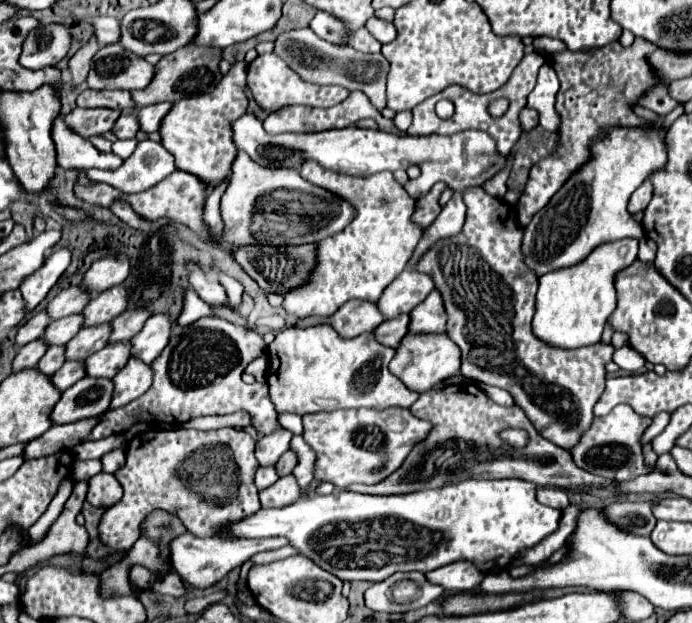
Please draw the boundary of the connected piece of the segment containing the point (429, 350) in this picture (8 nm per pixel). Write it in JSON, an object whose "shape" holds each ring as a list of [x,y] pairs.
{"shape":[[[407,334],[401,340],[401,346],[397,348],[395,358],[389,362],[389,370],[401,378],[401,382],[415,392],[427,392],[435,384],[459,374],[461,366],[461,352],[455,342],[449,340],[449,336],[443,334]]]}

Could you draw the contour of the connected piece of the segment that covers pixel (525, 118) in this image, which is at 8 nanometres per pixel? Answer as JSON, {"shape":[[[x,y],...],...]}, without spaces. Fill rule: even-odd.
{"shape":[[[523,108],[519,114],[521,127],[523,131],[529,131],[533,129],[533,125],[538,124],[538,113],[531,108]]]}

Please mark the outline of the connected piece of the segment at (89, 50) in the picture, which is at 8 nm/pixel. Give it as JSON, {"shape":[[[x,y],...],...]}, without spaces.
{"shape":[[[95,36],[87,42],[87,44],[83,44],[79,50],[77,50],[77,54],[69,60],[69,70],[71,70],[71,76],[73,76],[73,84],[75,86],[79,86],[85,78],[87,78],[87,72],[89,72],[89,68],[91,68],[91,60],[93,60],[93,56],[95,56],[95,52],[99,50],[99,44],[97,44],[97,40],[95,40]]]}

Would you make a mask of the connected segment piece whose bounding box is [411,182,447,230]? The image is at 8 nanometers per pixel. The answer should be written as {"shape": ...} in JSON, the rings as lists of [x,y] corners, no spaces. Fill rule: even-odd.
{"shape":[[[443,182],[436,183],[425,196],[421,196],[417,200],[417,206],[415,206],[415,212],[411,216],[411,220],[415,220],[421,230],[427,230],[427,226],[433,222],[433,218],[439,214],[439,198],[443,190],[447,188],[447,185]],[[433,214],[433,218],[429,216]]]}

